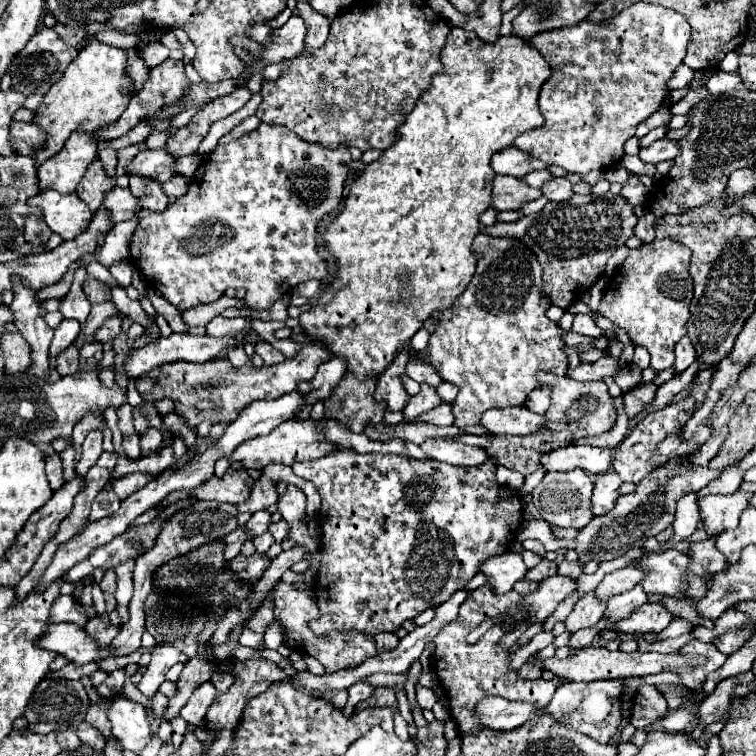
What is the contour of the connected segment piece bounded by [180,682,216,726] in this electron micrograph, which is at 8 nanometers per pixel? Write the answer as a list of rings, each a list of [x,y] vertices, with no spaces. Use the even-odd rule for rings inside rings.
[[[212,682],[200,684],[200,688],[194,692],[194,696],[192,696],[192,698],[186,702],[186,706],[180,710],[180,716],[182,716],[188,724],[198,726],[198,724],[204,720],[204,716],[206,716],[206,712],[208,712],[208,708],[210,708],[210,704],[212,704],[214,698],[216,698],[216,690],[214,690]]]

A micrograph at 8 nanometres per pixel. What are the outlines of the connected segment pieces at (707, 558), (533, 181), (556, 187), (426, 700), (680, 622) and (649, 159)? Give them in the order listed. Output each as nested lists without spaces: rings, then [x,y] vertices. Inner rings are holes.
[[[702,540],[702,542],[690,542],[688,550],[684,550],[692,558],[690,572],[696,572],[696,576],[712,576],[726,568],[724,554],[718,552],[714,540]]]
[[[536,170],[536,172],[528,172],[526,176],[522,176],[520,180],[524,182],[524,184],[528,184],[528,186],[532,186],[532,188],[540,188],[546,180],[550,180],[550,172],[548,170]]]
[[[552,178],[542,186],[542,194],[552,202],[564,202],[572,196],[572,184],[566,178]]]
[[[416,685],[416,700],[420,708],[432,708],[436,704],[436,694],[430,692],[428,688]]]
[[[676,618],[672,620],[672,623],[665,628],[660,634],[658,634],[658,640],[666,640],[668,636],[674,636],[674,638],[689,632],[692,629],[692,625],[689,621],[682,618]]]
[[[658,140],[658,142],[654,142],[652,146],[648,146],[648,148],[642,148],[640,150],[640,160],[644,162],[644,164],[658,164],[658,162],[662,162],[662,160],[674,160],[676,156],[678,156],[678,152],[680,152],[680,146],[678,146],[678,142],[674,142],[674,140]]]

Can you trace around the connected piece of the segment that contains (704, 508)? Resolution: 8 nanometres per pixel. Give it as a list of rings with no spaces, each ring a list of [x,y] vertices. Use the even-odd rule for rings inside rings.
[[[734,492],[734,494],[726,494],[726,496],[702,496],[698,498],[698,512],[700,512],[700,520],[704,524],[704,530],[710,538],[718,536],[720,532],[728,530],[728,528],[736,528],[738,526],[738,516],[744,508],[750,506],[750,492]]]

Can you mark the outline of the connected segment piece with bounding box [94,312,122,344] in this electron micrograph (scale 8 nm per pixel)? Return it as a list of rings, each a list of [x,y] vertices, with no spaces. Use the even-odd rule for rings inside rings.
[[[116,312],[116,316],[112,316],[112,320],[106,320],[96,332],[94,338],[102,344],[114,340],[118,334],[122,332],[122,312]]]

